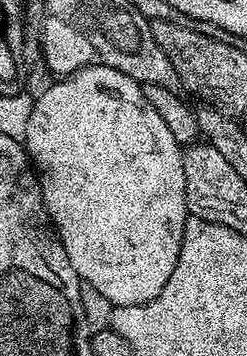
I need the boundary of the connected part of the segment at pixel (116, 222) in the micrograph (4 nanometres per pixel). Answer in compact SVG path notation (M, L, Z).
M85 66L83 70L78 70L71 76L61 77L53 81L52 86L46 88L46 92L35 95L30 120L26 120L26 136L22 141L25 150L28 151L28 157L32 160L36 177L40 180L44 209L47 210L53 227L58 231L60 242L66 248L66 256L74 272L80 277L81 283L98 288L98 292L102 292L102 296L106 296L106 300L112 306L133 306L154 300L158 292L166 288L166 280L170 280L178 264L186 220L190 215L181 143L174 140L170 128L166 128L162 116L158 116L154 104L146 100L143 85L134 81L128 74L105 66Z

